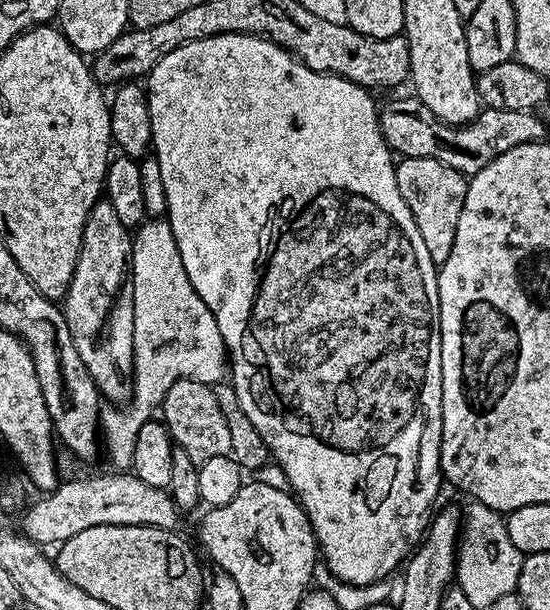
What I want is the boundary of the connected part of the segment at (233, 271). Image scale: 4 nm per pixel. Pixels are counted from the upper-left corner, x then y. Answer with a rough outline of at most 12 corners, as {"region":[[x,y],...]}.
{"region":[[145,78],[185,275],[337,579],[441,486],[439,275],[368,90]]}

